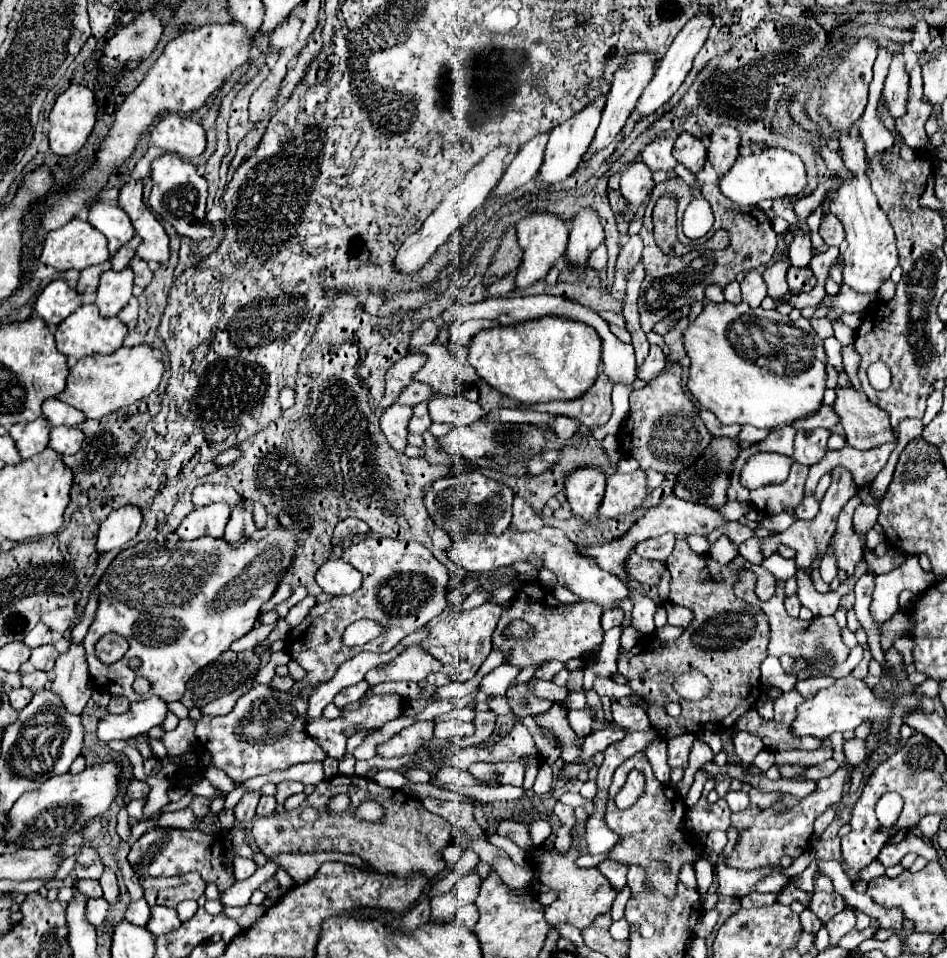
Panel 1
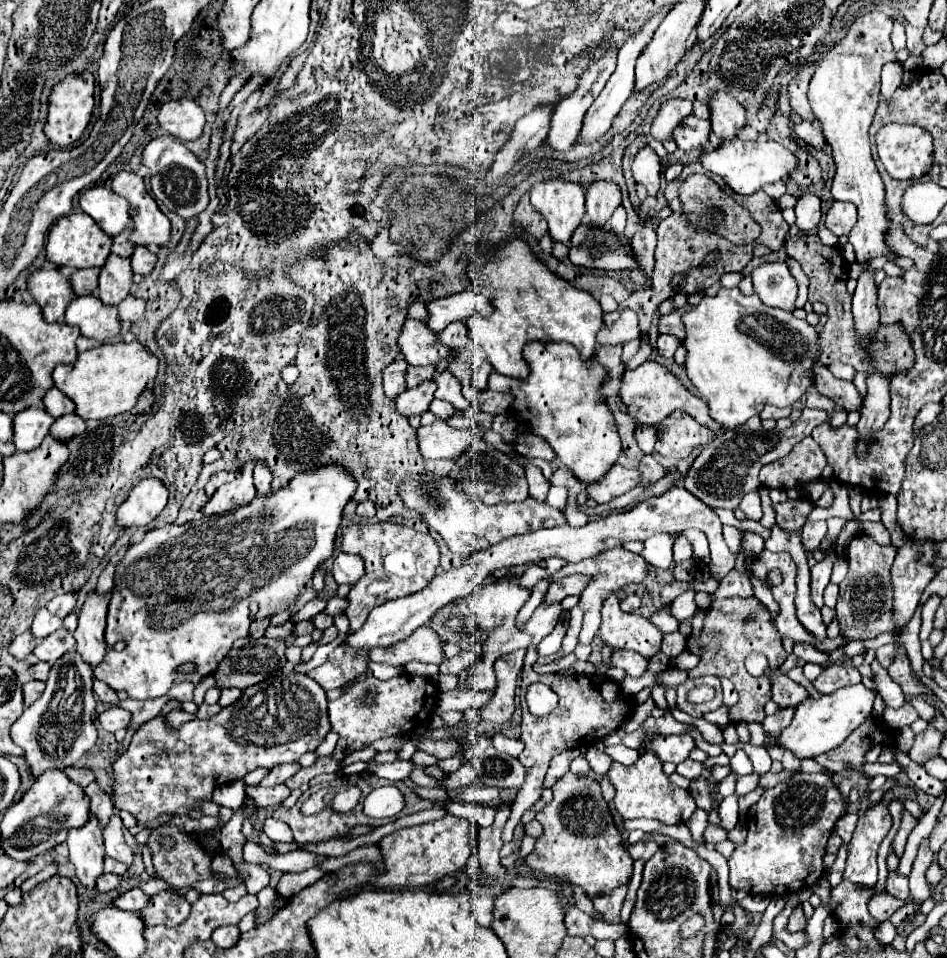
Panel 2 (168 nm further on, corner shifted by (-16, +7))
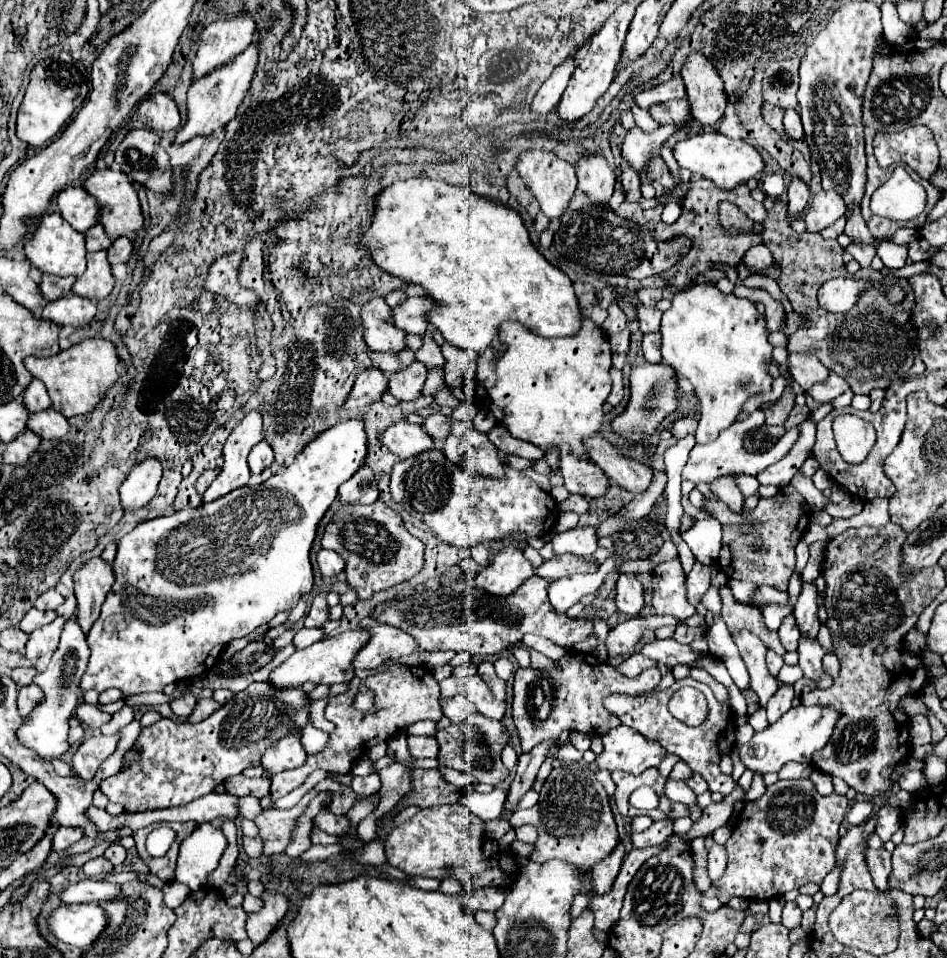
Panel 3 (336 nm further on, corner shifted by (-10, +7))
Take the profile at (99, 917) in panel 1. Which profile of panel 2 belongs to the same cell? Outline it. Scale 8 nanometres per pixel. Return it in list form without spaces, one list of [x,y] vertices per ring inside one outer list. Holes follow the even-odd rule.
[[[102,873],[102,875],[96,879],[98,891],[110,891],[110,889],[114,889],[118,883],[120,883],[120,875],[116,875],[116,873]]]

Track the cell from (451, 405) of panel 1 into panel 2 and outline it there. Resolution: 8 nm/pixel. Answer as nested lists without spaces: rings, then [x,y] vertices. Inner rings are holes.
[[[436,369],[434,381],[436,381],[436,385],[438,385],[436,397],[438,397],[438,399],[444,399],[444,401],[450,401],[456,411],[476,409],[470,401],[466,401],[466,399],[462,397],[462,393],[460,393],[460,383],[458,383],[458,379],[456,379],[448,369],[444,369],[444,371],[438,371],[438,369]]]

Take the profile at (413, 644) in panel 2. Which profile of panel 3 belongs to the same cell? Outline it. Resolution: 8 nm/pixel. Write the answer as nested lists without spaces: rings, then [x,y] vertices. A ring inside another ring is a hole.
[[[374,625],[374,629],[370,629],[370,645],[366,645],[366,649],[360,649],[358,657],[354,659],[354,665],[358,669],[374,669],[386,659],[412,655],[418,649],[420,647],[416,639],[402,629],[390,625]]]

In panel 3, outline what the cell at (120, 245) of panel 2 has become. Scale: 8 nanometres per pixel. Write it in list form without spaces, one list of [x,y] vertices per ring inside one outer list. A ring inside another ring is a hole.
[[[96,225],[94,229],[86,231],[86,249],[88,251],[102,251],[102,249],[112,247],[112,243],[114,241],[104,233],[102,225]]]

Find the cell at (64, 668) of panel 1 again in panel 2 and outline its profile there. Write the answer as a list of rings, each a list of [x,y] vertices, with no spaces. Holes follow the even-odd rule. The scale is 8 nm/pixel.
[[[90,591],[80,609],[78,629],[74,631],[76,649],[92,667],[96,667],[106,653],[104,625],[110,597],[112,597],[110,591],[104,595],[100,595],[98,591]]]

